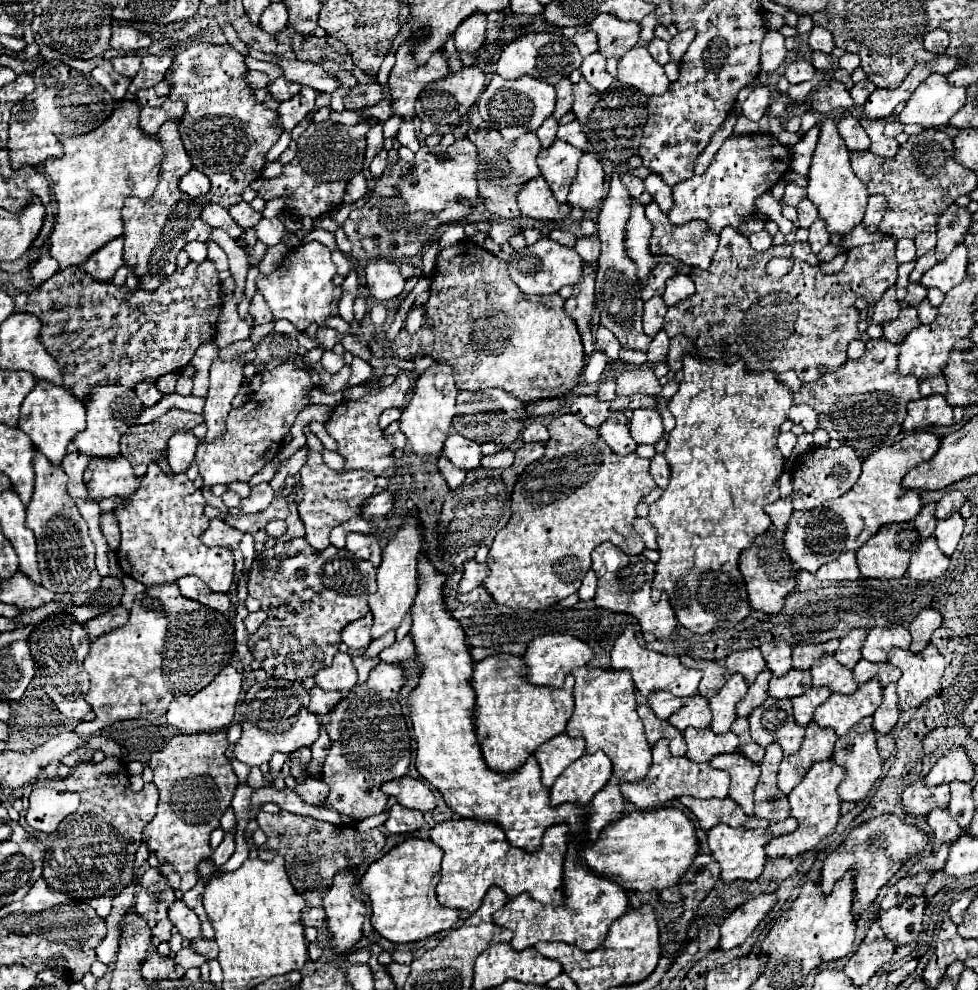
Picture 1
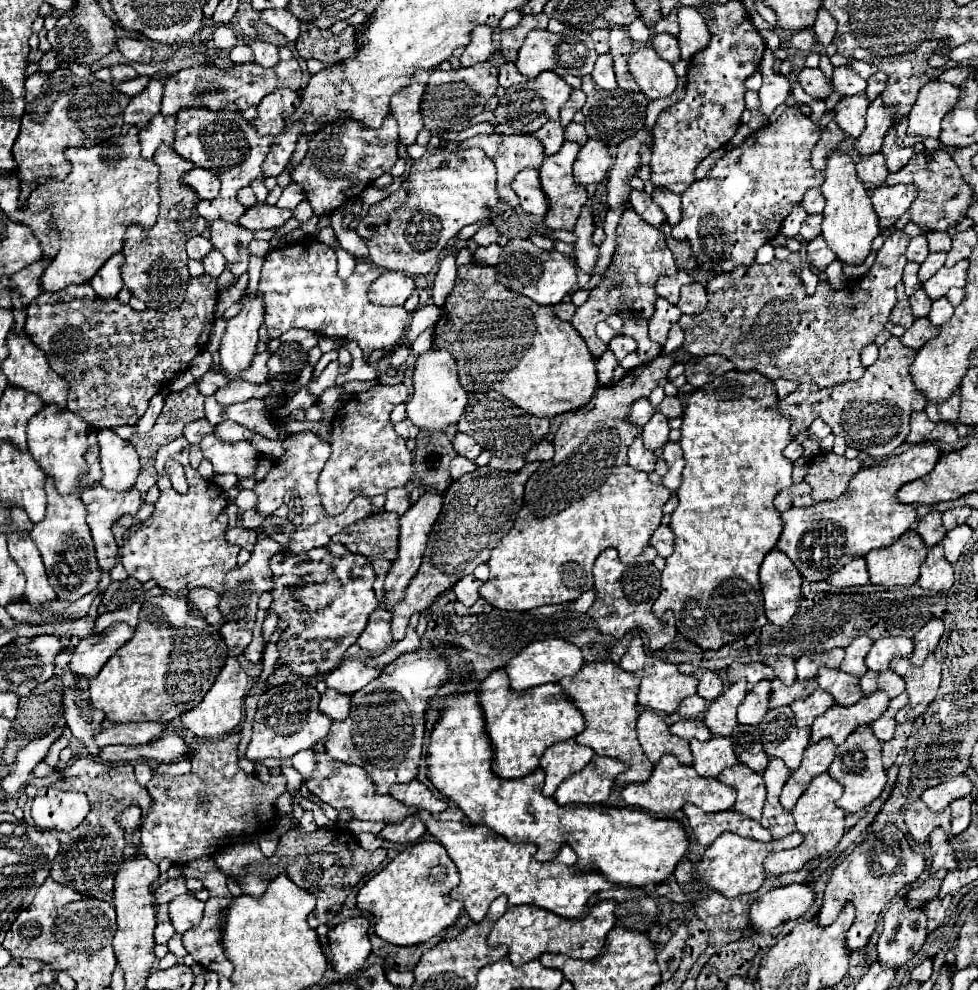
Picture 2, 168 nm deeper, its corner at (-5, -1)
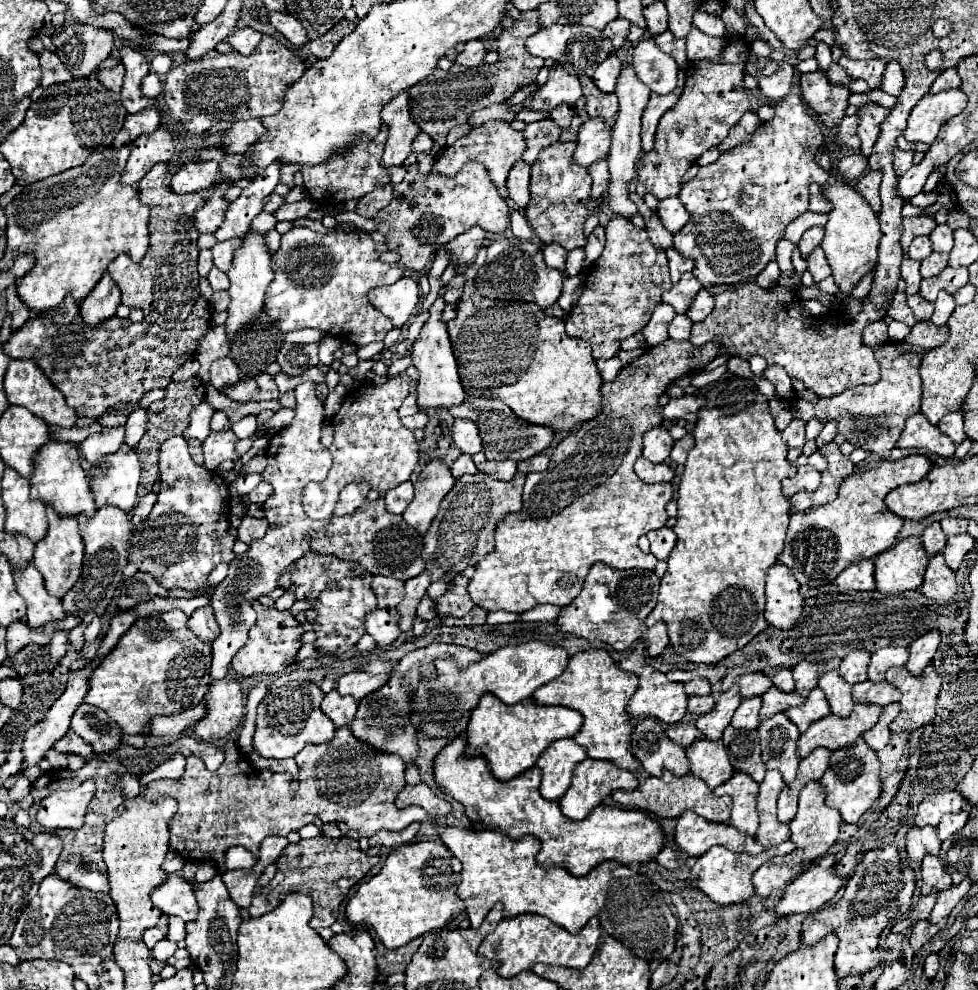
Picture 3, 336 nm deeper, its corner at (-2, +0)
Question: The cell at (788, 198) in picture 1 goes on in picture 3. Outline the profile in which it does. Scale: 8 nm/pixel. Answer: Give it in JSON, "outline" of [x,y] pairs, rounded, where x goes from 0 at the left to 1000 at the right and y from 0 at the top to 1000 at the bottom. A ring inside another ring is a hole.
{"outline":[[[830,186],[828,188],[828,212],[830,214],[847,214],[851,206],[847,206],[847,202],[840,198],[838,194],[838,188],[836,186]]]}

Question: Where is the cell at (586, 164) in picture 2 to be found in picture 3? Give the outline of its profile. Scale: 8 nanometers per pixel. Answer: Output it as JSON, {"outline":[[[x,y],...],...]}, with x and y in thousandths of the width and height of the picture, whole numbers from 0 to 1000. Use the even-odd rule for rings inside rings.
{"outline":[[[603,119],[591,131],[591,149],[587,154],[587,164],[601,170],[605,164],[622,156],[624,143],[626,143],[626,129],[613,119]]]}

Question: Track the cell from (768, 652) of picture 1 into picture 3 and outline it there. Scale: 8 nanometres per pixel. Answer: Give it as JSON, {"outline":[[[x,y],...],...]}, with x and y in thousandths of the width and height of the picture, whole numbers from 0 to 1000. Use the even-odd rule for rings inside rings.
{"outline":[[[798,675],[796,679],[791,679],[787,683],[787,687],[800,699],[810,699],[812,697],[812,687],[810,687],[810,677],[808,675]]]}

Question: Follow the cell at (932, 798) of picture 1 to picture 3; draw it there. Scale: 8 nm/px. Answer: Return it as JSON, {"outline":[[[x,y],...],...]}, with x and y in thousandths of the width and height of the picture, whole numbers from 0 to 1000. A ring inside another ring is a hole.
{"outline":[[[933,834],[928,844],[926,844],[926,863],[928,863],[928,869],[943,871],[947,863],[959,865],[961,853],[963,851],[959,848],[959,838],[957,836],[953,836],[953,834],[947,834],[947,836]]]}

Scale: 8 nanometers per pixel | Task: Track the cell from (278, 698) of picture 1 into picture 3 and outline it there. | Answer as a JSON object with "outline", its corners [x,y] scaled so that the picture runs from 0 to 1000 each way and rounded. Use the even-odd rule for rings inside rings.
{"outline":[[[301,687],[286,695],[276,697],[264,713],[262,725],[262,741],[260,741],[260,758],[270,766],[292,768],[301,766],[311,754],[327,752],[342,743],[342,729],[327,717],[327,709],[331,707],[331,699],[315,687]]]}

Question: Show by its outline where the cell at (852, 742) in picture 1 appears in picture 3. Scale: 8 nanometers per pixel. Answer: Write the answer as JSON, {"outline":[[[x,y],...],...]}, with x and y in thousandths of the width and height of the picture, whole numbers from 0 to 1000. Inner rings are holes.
{"outline":[[[881,743],[875,747],[873,754],[861,756],[851,760],[849,774],[843,780],[838,792],[845,798],[845,812],[859,818],[861,828],[867,832],[877,830],[877,826],[892,816],[896,806],[900,804],[900,784],[898,784],[900,770],[896,766],[896,760],[881,747]]]}

